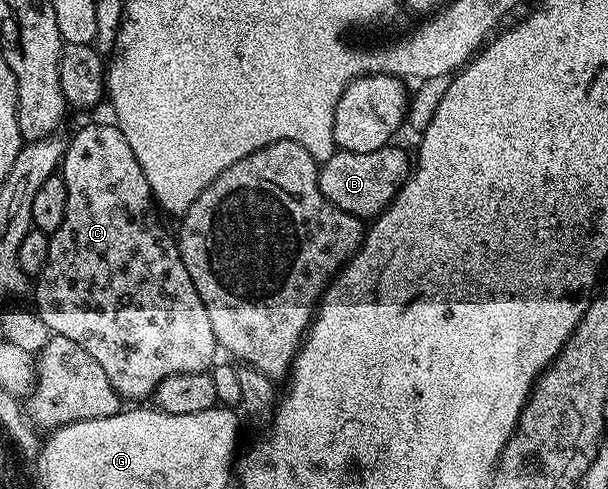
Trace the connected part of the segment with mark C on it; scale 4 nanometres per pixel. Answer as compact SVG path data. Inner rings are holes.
M115 123L88 124L72 141L68 140L62 161L66 182L66 218L50 236L46 266L34 284L34 311L46 322L53 336L78 342L110 378L110 386L121 401L144 402L156 387L174 374L208 372L217 363L218 345L206 306L194 290L190 270L182 262L177 237L160 225L152 191L130 150L130 142Z

